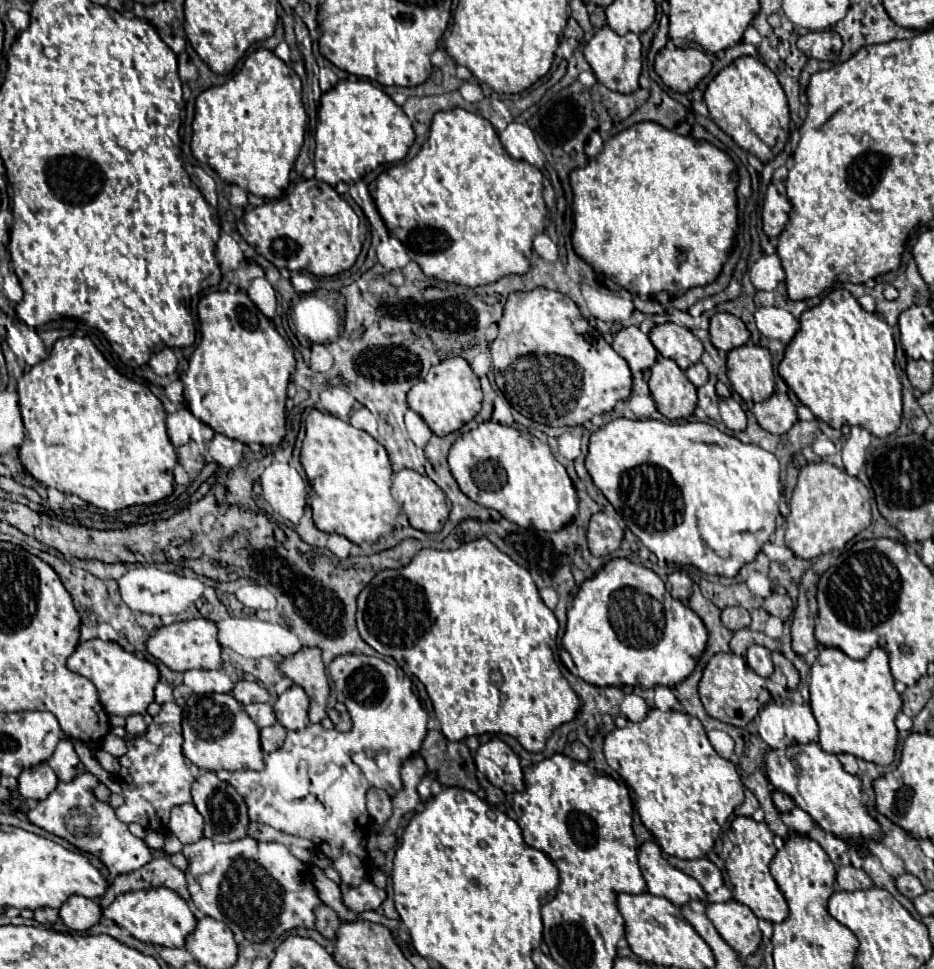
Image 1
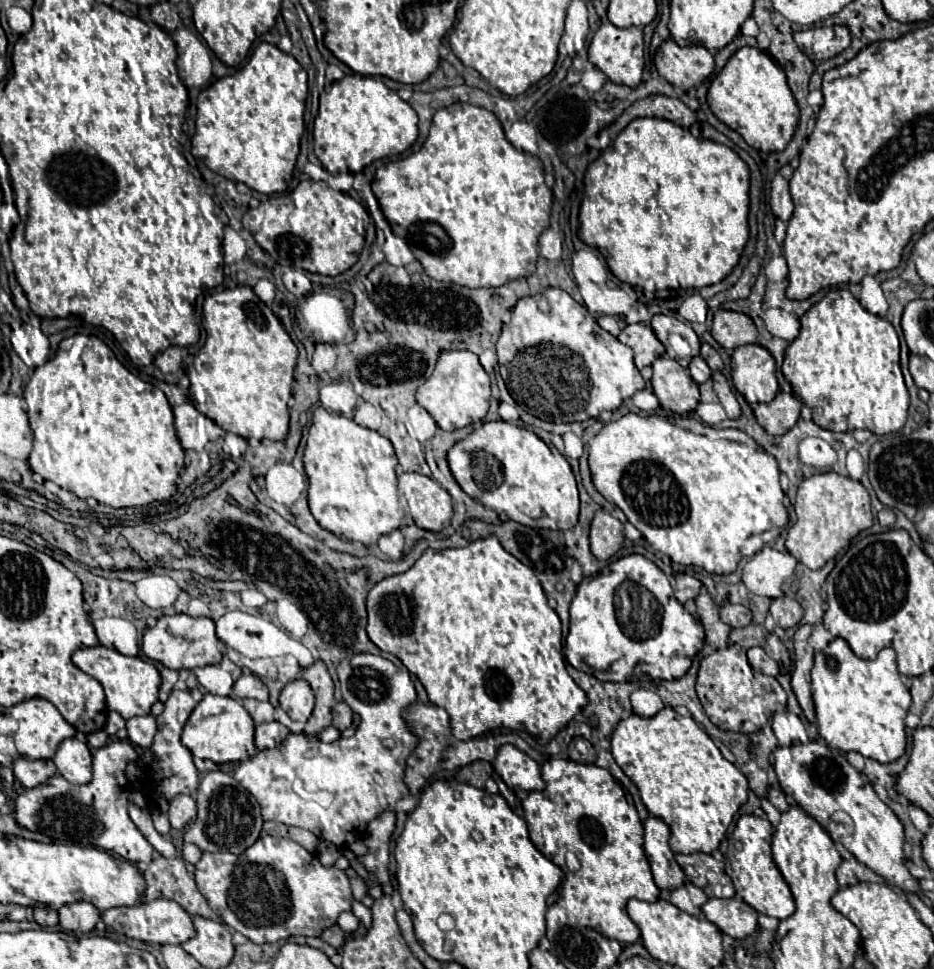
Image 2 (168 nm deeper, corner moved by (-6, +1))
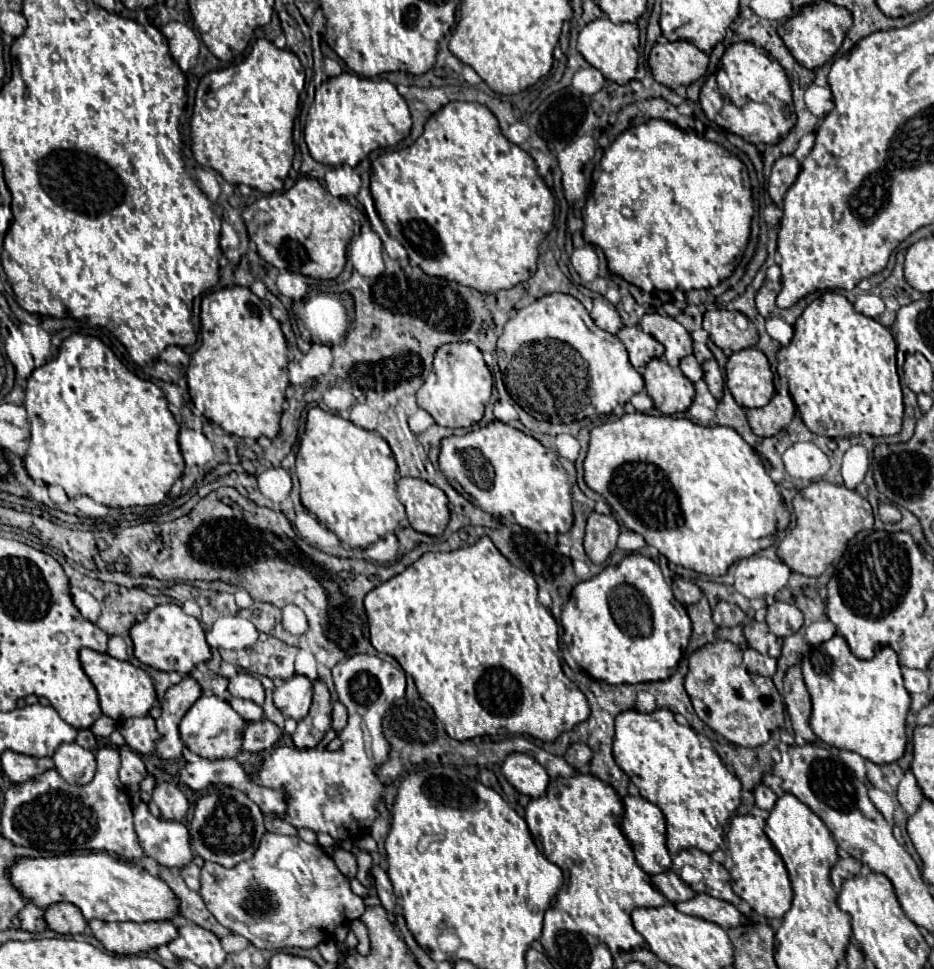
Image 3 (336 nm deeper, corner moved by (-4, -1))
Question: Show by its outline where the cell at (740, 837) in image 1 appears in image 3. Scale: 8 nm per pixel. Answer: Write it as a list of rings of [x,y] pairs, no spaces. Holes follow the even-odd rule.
[[[744,814],[734,816],[728,830],[728,860],[724,862],[726,870],[732,876],[734,892],[746,900],[754,912],[766,918],[782,918],[792,904],[792,886],[788,878],[788,870],[764,834],[764,818]]]

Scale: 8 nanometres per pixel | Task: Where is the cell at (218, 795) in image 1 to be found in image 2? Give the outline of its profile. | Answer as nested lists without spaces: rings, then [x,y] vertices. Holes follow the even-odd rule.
[[[208,772],[196,790],[198,816],[184,832],[184,842],[194,842],[200,850],[208,852],[232,852],[242,854],[248,846],[252,846],[262,832],[262,816],[258,802],[250,792],[238,784],[232,776],[224,772]]]

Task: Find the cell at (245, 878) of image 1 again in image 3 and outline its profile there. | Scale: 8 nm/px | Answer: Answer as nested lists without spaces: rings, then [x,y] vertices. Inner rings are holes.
[[[266,832],[256,854],[234,868],[224,868],[206,862],[202,868],[200,896],[212,916],[232,934],[244,936],[256,948],[280,950],[290,946],[314,948],[324,940],[334,938],[338,926],[346,926],[364,914],[364,900],[350,890],[350,880],[336,868],[332,856],[324,854],[318,844],[308,844],[298,836]]]

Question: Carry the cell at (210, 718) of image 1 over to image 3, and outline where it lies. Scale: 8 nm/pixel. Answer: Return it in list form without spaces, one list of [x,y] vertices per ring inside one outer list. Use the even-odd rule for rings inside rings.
[[[200,696],[190,710],[184,714],[180,722],[180,736],[184,746],[198,754],[200,758],[208,760],[220,760],[220,758],[234,758],[242,748],[242,732],[244,732],[244,720],[240,714],[232,710],[232,706],[218,696]]]

